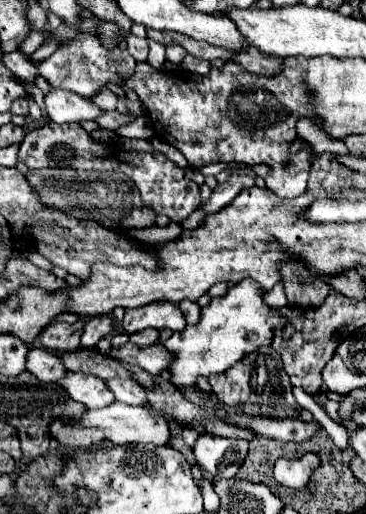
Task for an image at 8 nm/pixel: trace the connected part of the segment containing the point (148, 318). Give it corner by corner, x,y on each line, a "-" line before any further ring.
156,301
152,305
126,309
126,315
122,319
122,327
128,335
144,331
144,329
172,329
180,331
186,327
186,319
176,303
170,301

